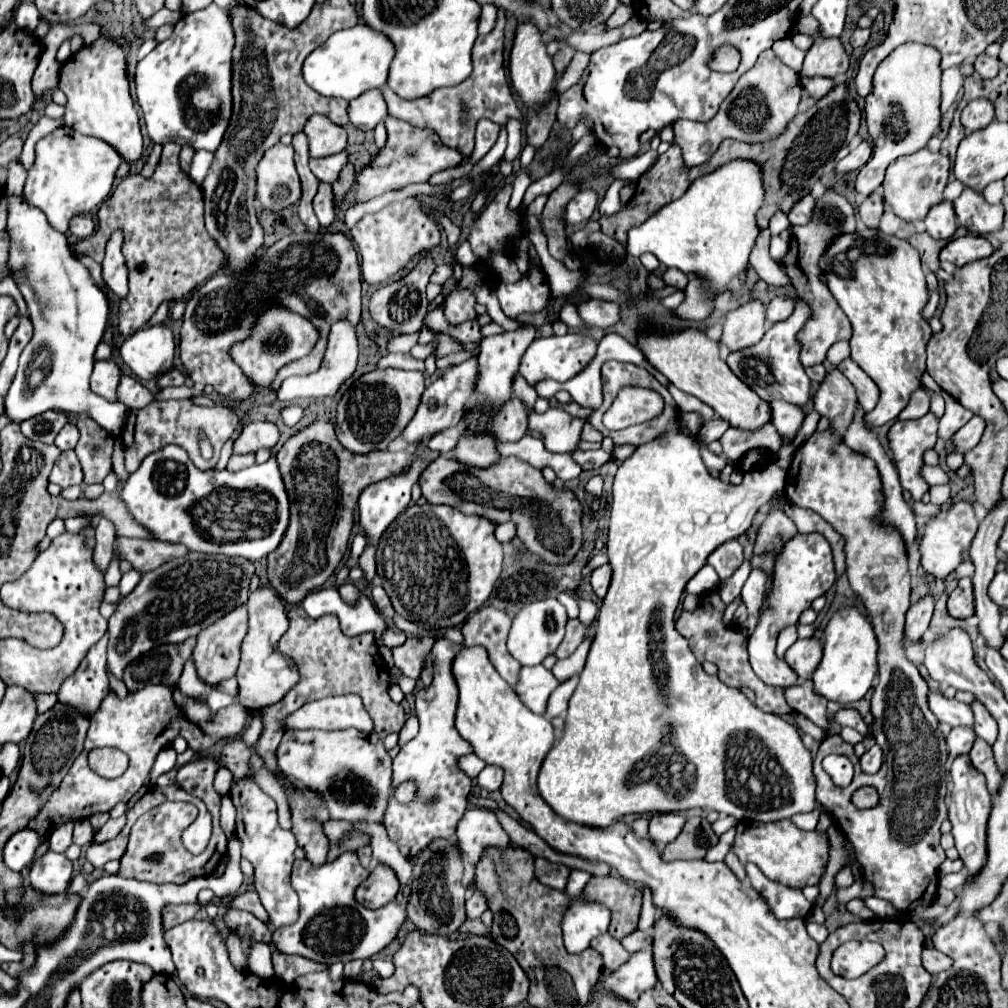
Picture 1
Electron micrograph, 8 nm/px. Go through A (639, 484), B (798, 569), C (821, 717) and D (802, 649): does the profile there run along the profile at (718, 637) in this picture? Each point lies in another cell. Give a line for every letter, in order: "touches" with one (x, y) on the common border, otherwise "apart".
A: touches (687, 643)
B: touches (755, 672)
C: touches (787, 701)
D: apart

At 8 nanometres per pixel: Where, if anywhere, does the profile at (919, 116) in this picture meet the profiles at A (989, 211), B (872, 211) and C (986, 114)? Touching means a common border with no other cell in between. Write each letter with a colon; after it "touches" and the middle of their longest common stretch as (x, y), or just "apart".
A: apart
B: touches (868, 195)
C: apart

